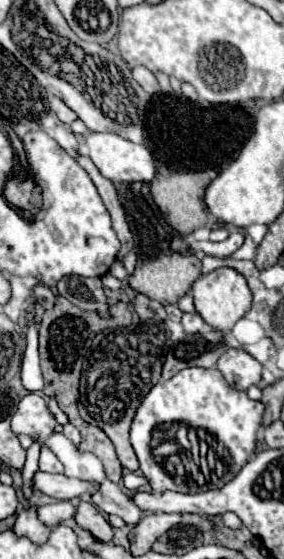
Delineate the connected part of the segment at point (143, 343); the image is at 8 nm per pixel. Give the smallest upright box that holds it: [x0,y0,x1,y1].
[78,319,170,471]

